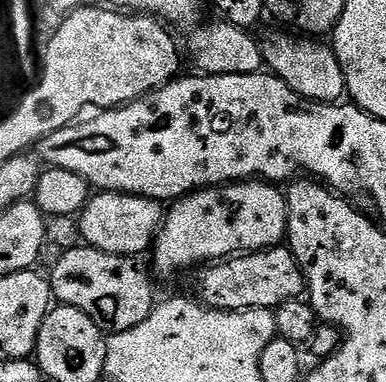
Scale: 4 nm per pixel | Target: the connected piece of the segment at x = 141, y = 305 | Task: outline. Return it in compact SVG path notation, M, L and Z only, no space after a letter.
M90 246L71 248L59 257L49 279L51 295L60 305L89 314L104 334L133 330L133 326L141 326L149 318L157 297L150 278L135 265L138 263L132 257L105 254Z

